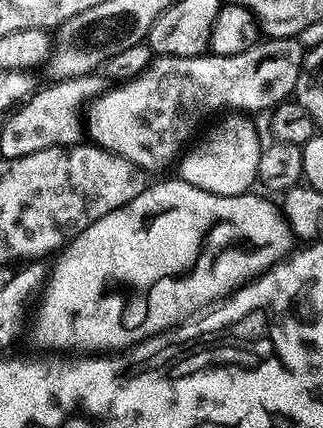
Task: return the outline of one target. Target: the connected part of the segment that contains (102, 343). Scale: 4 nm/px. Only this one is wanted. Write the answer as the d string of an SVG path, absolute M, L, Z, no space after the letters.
M179 178L164 180L161 184L149 183L148 187L142 190L142 194L138 194L138 198L134 198L126 206L98 218L98 222L91 224L84 233L63 249L62 255L59 257L61 260L47 273L46 283L43 285L42 295L39 297L41 300L40 305L36 308L36 321L32 324L33 342L38 347L52 352L48 354L120 354L152 339L153 336L171 333L173 331L171 328L178 327L183 320L190 319L195 312L202 311L207 304L215 305L244 285L259 279L265 272L269 272L277 264L288 259L293 251L294 233L284 212L277 205L275 208L267 200L267 198L269 199L267 195L264 195L265 197L252 195L219 196L210 194L198 186L190 186L185 180Z

